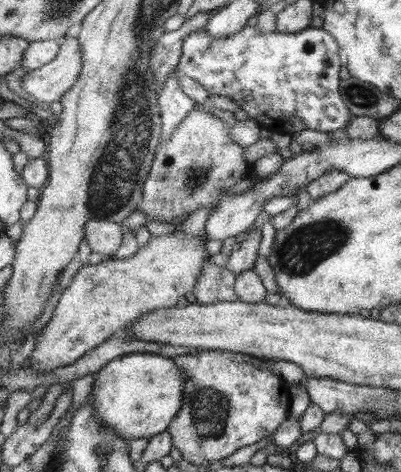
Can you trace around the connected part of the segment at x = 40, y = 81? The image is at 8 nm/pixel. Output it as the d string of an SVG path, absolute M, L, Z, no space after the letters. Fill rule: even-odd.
M72 34L64 38L59 57L22 78L23 89L39 102L62 102L63 97L81 80L84 52L80 38Z

